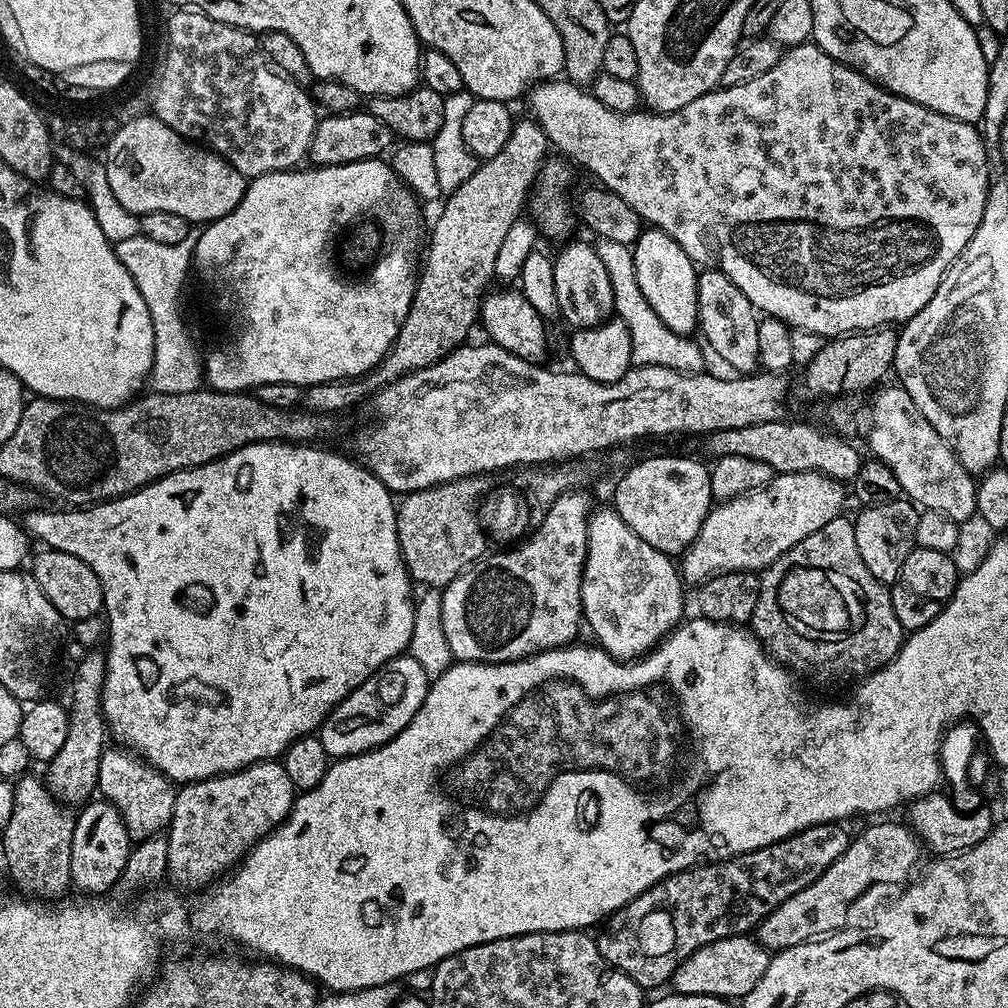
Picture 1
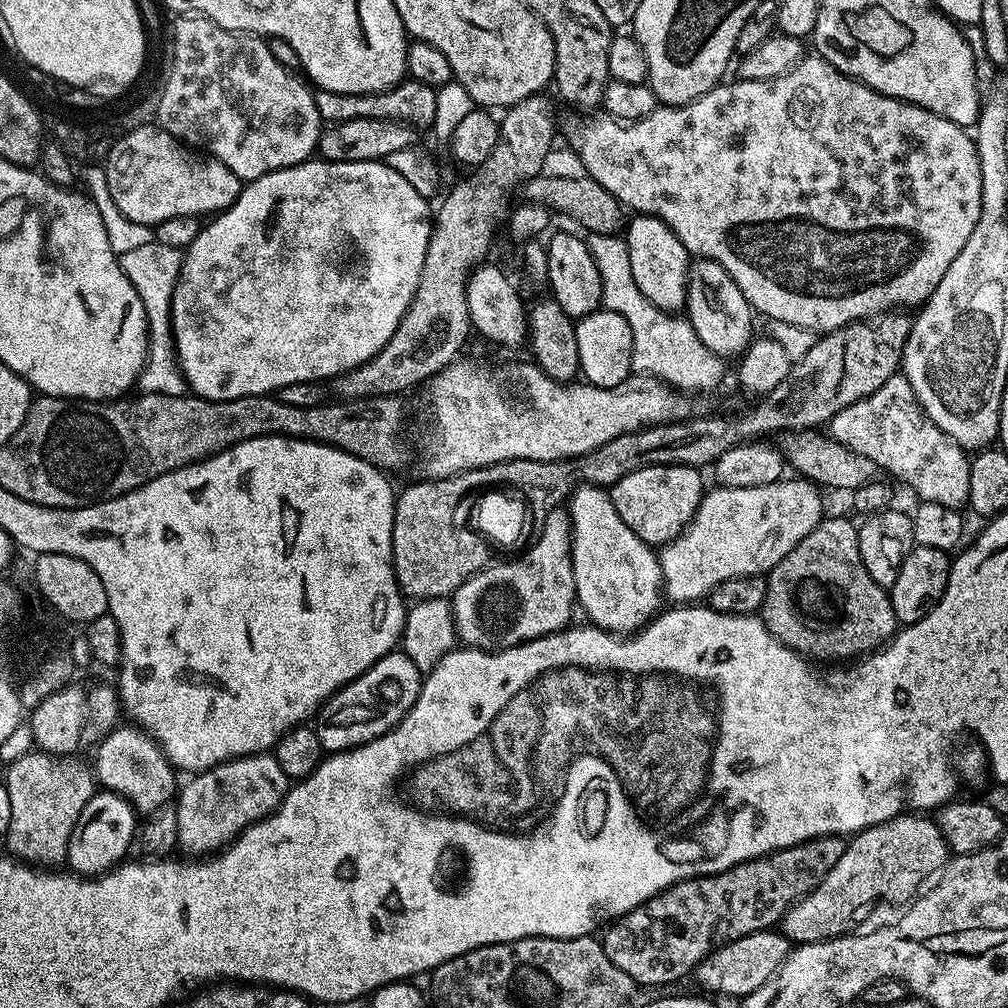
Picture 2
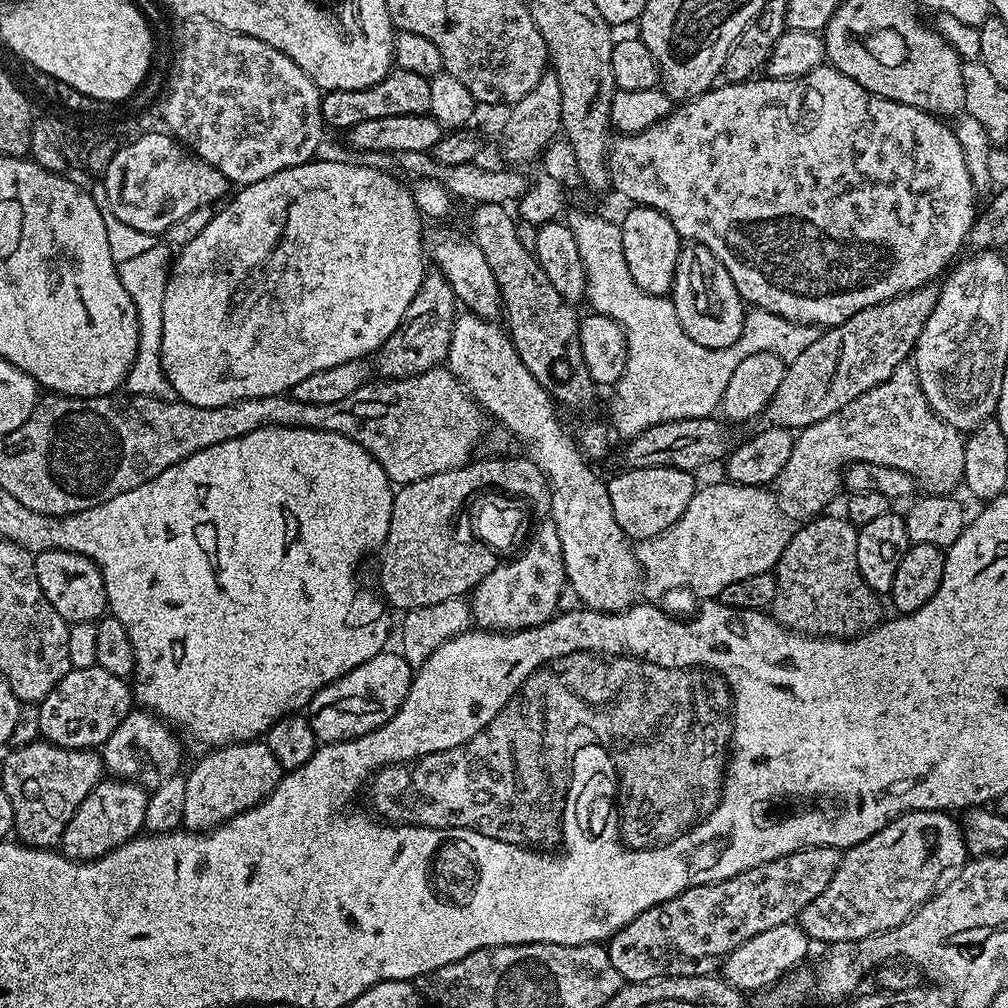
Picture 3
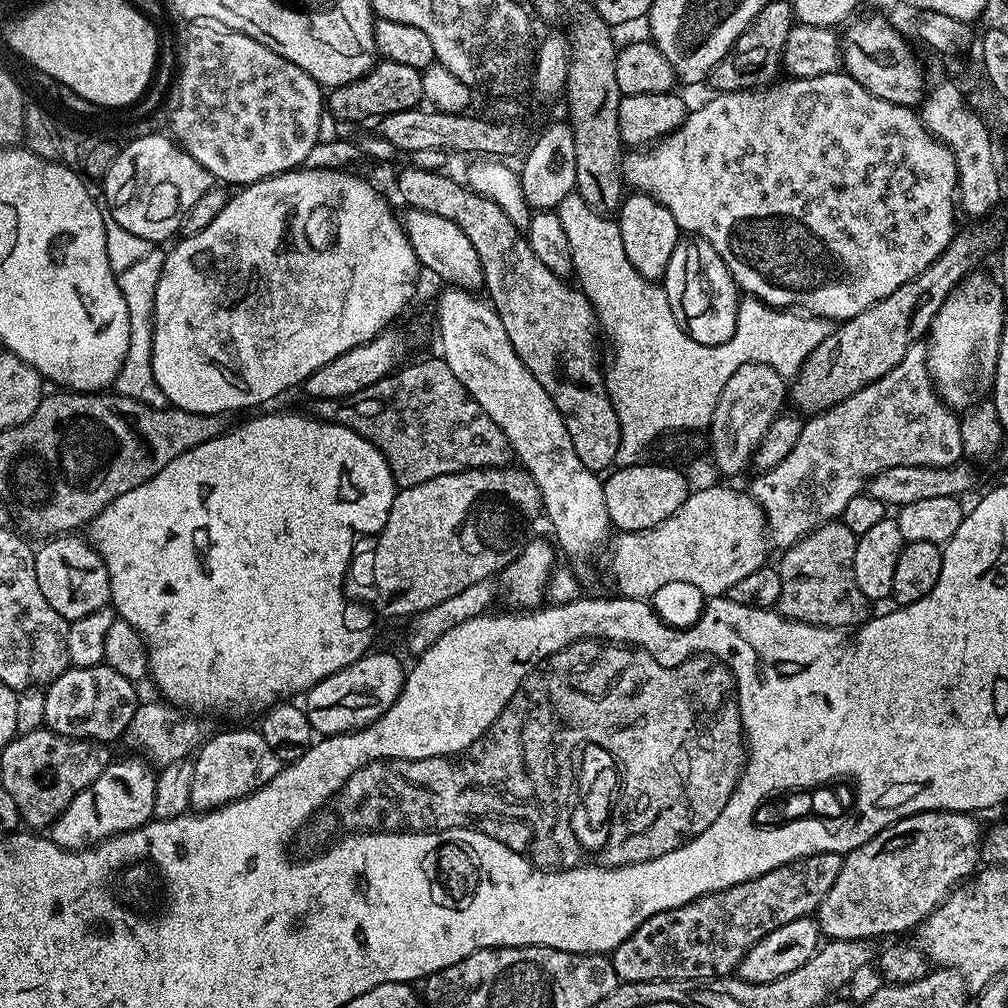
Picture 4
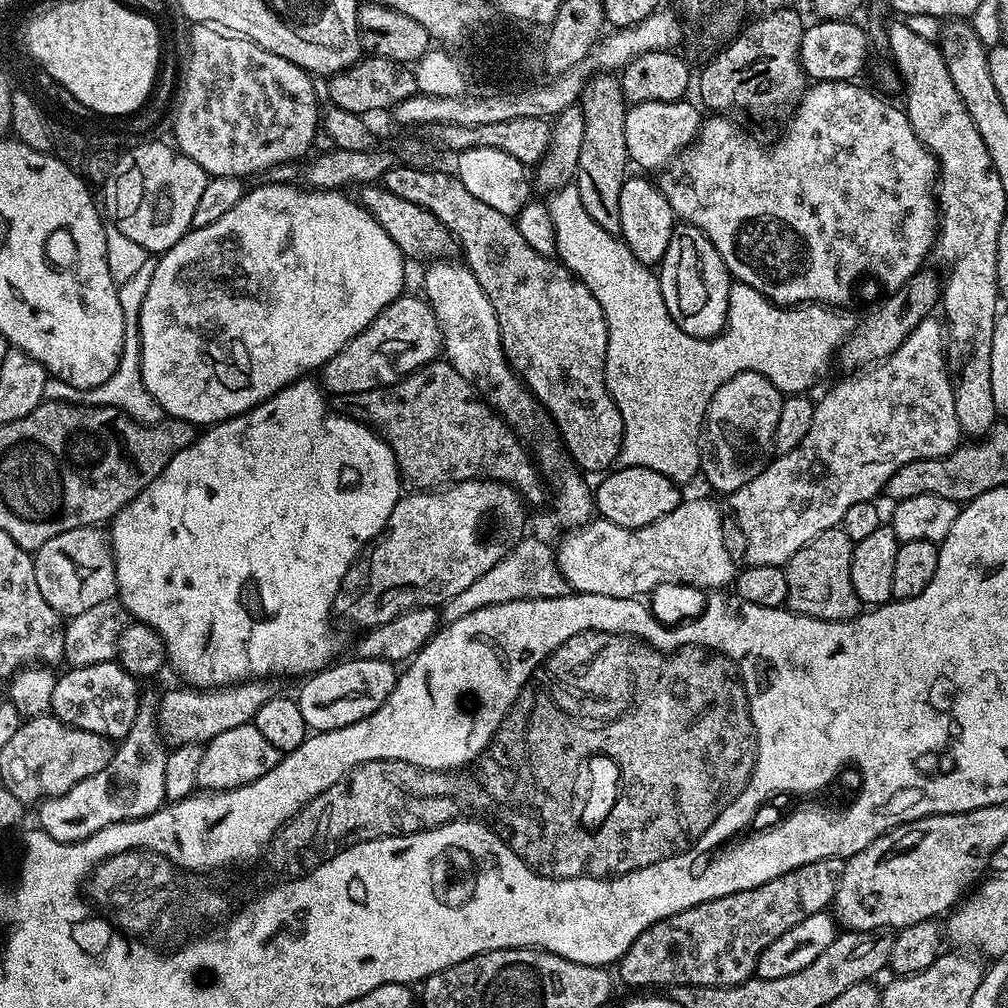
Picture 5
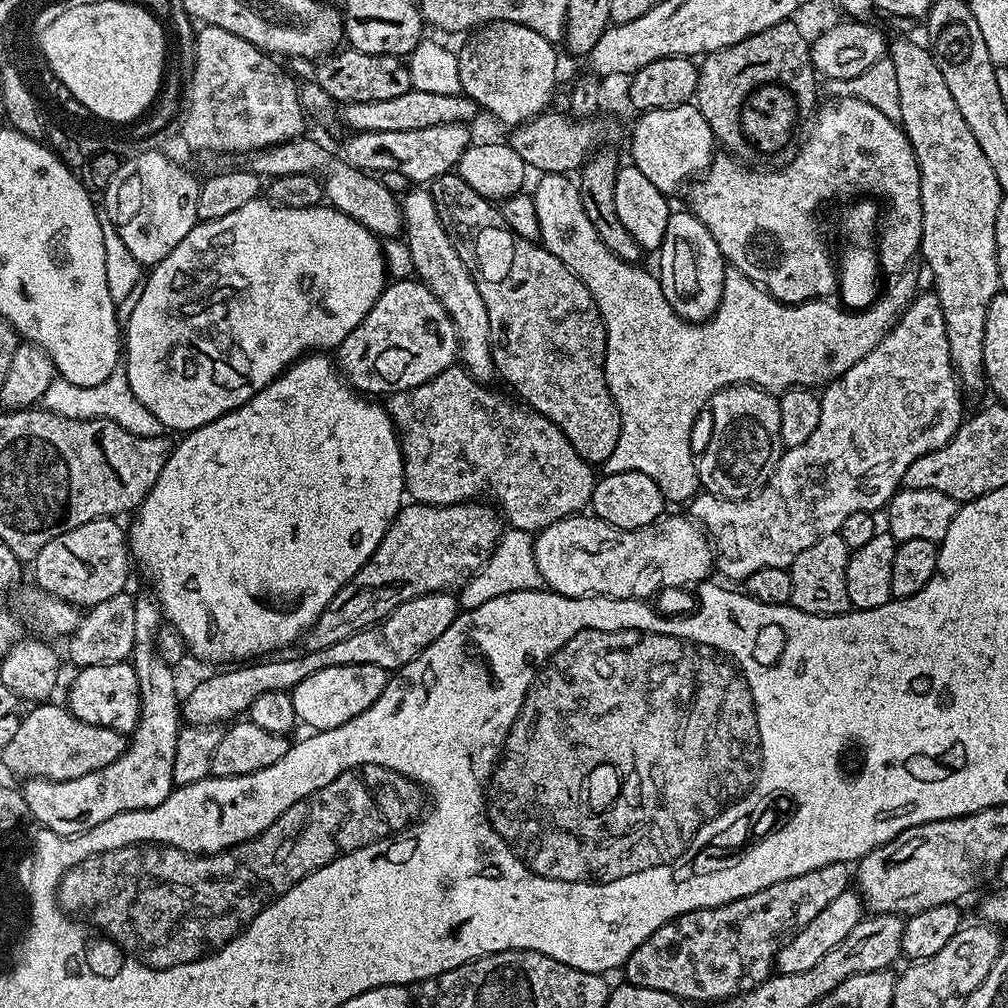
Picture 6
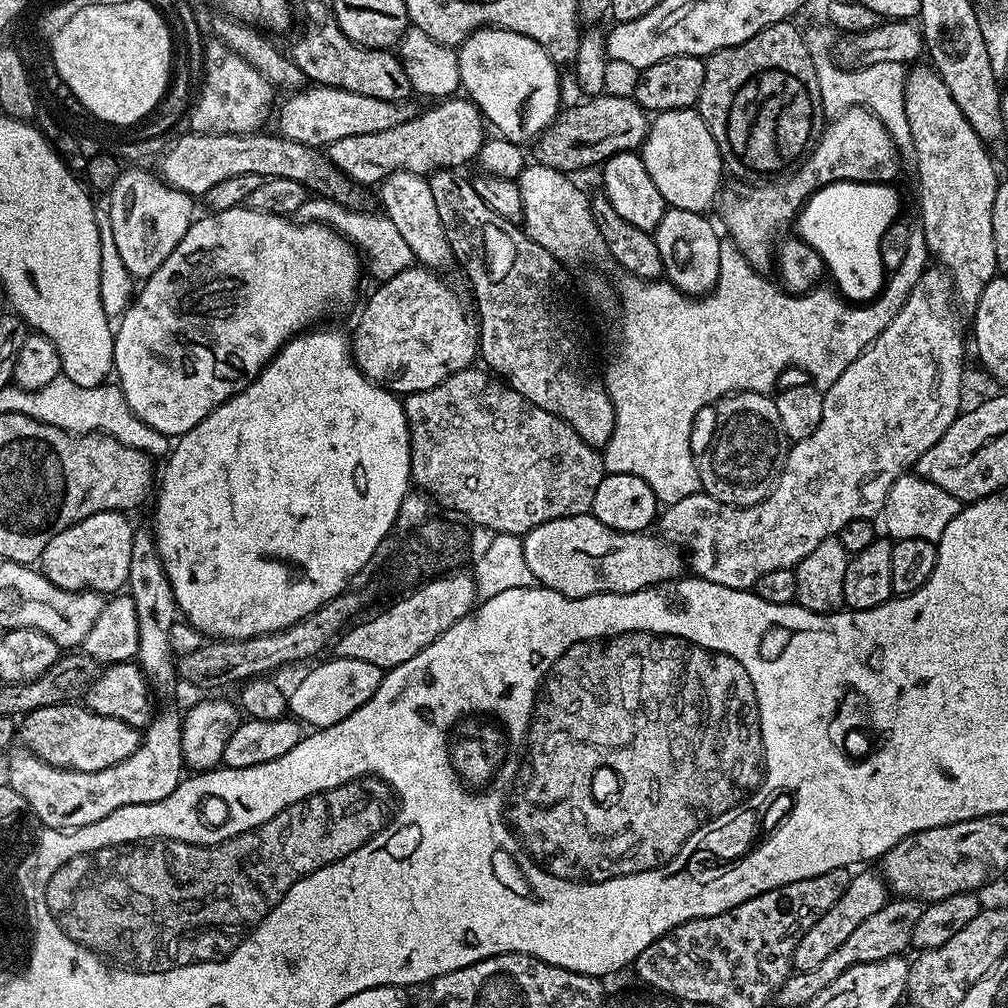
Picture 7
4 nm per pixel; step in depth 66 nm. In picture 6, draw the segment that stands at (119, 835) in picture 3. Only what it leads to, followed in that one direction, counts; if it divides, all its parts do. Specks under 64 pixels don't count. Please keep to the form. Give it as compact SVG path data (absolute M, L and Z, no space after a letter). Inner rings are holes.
M155 595L135 597L134 606L134 646L130 663L134 674L140 683L140 721L130 734L128 748L110 766L98 770L94 774L82 774L77 780L38 780L35 778L23 785L22 791L26 798L28 816L41 828L49 828L60 836L80 836L94 826L106 822L106 818L114 818L123 812L133 812L143 808L153 808L164 801L171 794L174 787L172 775L174 774L174 746L176 735L182 727L181 697L176 697L176 676L174 668L160 657L156 648L156 635L162 623L160 605Z

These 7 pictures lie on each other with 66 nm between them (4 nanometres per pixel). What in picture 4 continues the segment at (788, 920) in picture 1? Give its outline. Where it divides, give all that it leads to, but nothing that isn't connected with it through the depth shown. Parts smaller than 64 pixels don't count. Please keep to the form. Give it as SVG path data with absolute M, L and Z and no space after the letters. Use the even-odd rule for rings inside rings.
M916 812L913 816L902 818L898 822L891 824L886 830L882 830L874 838L870 838L862 846L858 846L852 852L844 856L842 870L838 873L838 879L834 881L834 886L830 886L830 894L822 898L819 908L814 913L814 919L820 925L820 931L828 940L871 940L875 941L876 936L892 936L895 932L904 932L907 928L923 925L928 916L943 900L948 897L949 892L957 884L969 879L977 871L980 860L979 847L982 843L982 828L975 815L967 812Z

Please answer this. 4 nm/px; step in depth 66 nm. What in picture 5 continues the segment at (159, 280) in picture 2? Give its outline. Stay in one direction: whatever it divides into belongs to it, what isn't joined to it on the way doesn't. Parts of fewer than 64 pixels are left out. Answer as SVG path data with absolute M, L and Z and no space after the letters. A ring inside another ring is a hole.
M150 258L132 277L126 278L126 282L122 282L118 285L118 303L122 305L124 341L122 342L120 361L114 370L114 374L110 374L110 378L106 378L106 382L102 382L102 386L85 388L83 391L61 380L50 378L46 382L46 390L44 391L45 400L64 400L68 404L97 404L98 406L110 406L111 408L116 408L120 412L124 412L131 420L136 420L140 424L159 424L161 420L165 419L163 410L158 406L158 402L154 402L154 398L150 392L146 390L146 384L142 382L142 362L140 361L140 315L142 314L142 301L146 298L146 290L150 290L150 278L154 278L155 269L156 260Z

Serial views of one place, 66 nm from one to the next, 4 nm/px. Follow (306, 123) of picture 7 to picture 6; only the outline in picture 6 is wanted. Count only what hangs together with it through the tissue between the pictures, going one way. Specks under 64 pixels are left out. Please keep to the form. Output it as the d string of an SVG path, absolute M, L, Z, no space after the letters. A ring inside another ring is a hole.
M412 87L406 94L398 94L398 98L371 100L370 102L354 102L343 105L344 120L357 132L386 132L400 130L422 130L423 127L440 126L443 123L467 125L474 119L478 106L469 96L463 94L429 94L426 90Z

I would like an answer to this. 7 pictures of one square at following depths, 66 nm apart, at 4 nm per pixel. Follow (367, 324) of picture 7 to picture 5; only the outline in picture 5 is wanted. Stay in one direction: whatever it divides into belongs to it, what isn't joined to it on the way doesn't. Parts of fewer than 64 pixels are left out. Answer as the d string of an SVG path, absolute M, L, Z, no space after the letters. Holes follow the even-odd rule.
M402 294L362 334L350 338L334 358L324 363L319 369L318 380L325 393L333 397L347 398L362 394L366 390L385 388L396 384L422 366L432 363L441 355L444 338L440 333L438 318L427 300L419 295Z

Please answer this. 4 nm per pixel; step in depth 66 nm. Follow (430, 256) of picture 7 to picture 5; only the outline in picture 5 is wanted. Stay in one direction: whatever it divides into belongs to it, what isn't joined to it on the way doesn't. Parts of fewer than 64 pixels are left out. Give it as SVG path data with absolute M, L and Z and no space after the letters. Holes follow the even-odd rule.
M436 258L424 272L423 299L434 310L434 318L438 318L440 333L444 338L443 355L448 363L486 397L500 417L508 423L521 437L529 438L540 427L546 424L546 416L536 397L529 392L524 381L513 372L508 365L506 354L502 350L498 318L494 314L494 306L490 306L490 298L486 298L486 290L478 286L478 278L469 270L468 265L459 259Z

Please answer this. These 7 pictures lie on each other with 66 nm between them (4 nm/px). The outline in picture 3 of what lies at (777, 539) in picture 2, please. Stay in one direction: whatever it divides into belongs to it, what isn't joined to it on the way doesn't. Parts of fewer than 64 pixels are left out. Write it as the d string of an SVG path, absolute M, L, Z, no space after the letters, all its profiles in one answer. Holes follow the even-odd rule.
M708 484L697 487L694 498L690 498L690 506L662 534L649 540L641 540L635 545L636 560L640 563L643 591L652 596L660 596L663 592L672 592L675 588L689 588L704 602L719 597L730 582L738 582L738 578L750 578L750 574L772 572L776 564L784 556L784 551L792 541L792 532L780 525L781 513L778 511L776 497L767 487L755 484Z

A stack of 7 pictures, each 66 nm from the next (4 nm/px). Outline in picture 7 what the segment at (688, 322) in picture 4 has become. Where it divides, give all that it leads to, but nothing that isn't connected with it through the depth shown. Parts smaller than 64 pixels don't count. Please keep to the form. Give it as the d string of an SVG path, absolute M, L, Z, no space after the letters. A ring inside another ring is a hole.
M665 207L662 222L658 222L654 233L668 283L673 284L684 295L693 298L699 298L705 292L712 291L717 278L720 277L722 236L718 228L716 233L715 226L708 219L709 217L702 212Z

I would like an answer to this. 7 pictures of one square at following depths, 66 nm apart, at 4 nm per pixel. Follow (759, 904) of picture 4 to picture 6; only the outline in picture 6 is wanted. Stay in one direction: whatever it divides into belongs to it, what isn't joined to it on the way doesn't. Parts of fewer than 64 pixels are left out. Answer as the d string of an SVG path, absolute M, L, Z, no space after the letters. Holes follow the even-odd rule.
M831 864L818 870L810 870L810 874L798 874L794 878L786 878L782 882L774 882L774 886L766 886L754 894L746 894L746 898L738 898L734 902L726 902L713 908L699 908L693 912L682 914L670 922L666 922L638 950L630 954L630 958L622 966L623 979L634 986L662 990L681 1001L717 1000L723 1002L733 996L754 990L761 982L773 975L776 955L788 940L792 940L838 894L849 891L854 880L854 872L848 864Z

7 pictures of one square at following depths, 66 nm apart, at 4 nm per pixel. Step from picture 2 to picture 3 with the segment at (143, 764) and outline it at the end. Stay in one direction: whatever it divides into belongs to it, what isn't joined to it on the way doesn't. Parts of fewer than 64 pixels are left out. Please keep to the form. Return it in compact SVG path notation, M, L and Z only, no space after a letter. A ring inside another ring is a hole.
M133 710L118 722L114 734L106 738L102 746L104 767L113 777L130 780L145 790L151 790L181 771L179 739L181 737L159 716L147 710Z

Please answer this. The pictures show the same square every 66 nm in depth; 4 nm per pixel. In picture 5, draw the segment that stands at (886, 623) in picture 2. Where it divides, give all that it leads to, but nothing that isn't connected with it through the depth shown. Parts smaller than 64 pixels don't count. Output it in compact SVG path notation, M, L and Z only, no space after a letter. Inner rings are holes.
M837 526L814 538L798 554L794 554L783 565L788 591L787 607L803 616L819 620L852 620L860 615L862 605L854 586L850 582L850 562L854 542Z

